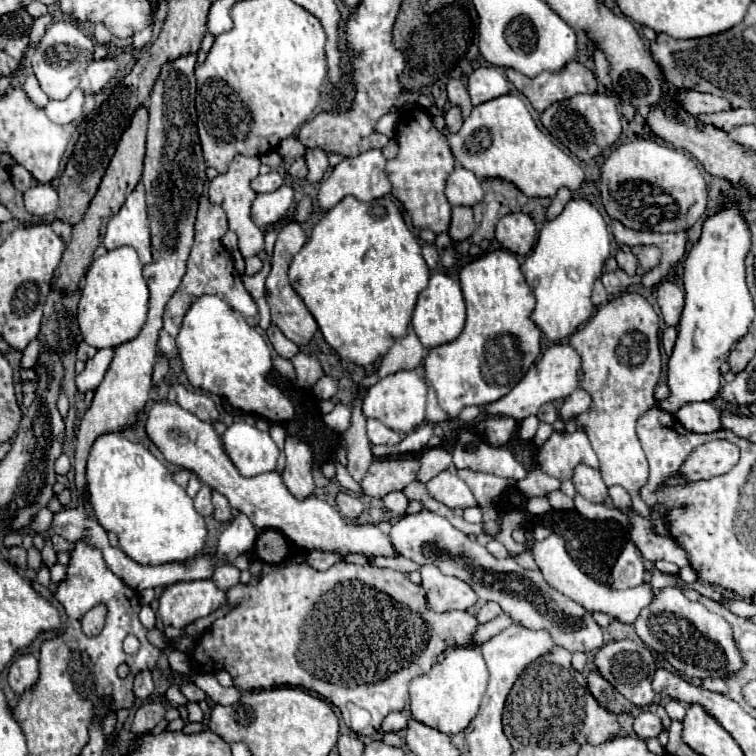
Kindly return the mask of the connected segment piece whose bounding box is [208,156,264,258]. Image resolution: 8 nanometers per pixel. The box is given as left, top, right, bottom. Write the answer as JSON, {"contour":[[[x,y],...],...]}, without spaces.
{"contour":[[[236,156],[228,168],[226,174],[218,174],[212,182],[210,182],[210,188],[208,188],[208,200],[214,202],[214,204],[220,204],[228,216],[228,226],[230,230],[236,232],[238,236],[238,250],[244,258],[250,258],[250,256],[256,256],[260,250],[264,250],[264,232],[262,228],[258,228],[250,216],[250,208],[252,208],[252,202],[256,198],[256,192],[250,188],[250,182],[258,176],[258,170],[260,170],[260,160],[254,156],[254,158],[248,158],[248,156]]]}

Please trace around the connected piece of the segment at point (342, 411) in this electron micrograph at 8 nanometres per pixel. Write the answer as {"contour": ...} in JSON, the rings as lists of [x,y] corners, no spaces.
{"contour":[[[338,402],[330,414],[324,414],[324,422],[336,432],[344,432],[350,426],[350,408],[348,408],[348,404]]]}

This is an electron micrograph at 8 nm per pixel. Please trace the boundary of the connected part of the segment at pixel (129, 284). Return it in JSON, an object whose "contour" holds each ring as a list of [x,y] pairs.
{"contour":[[[130,246],[110,250],[92,260],[78,304],[78,326],[86,344],[94,348],[116,348],[140,332],[148,312],[148,286],[142,268],[136,250]]]}

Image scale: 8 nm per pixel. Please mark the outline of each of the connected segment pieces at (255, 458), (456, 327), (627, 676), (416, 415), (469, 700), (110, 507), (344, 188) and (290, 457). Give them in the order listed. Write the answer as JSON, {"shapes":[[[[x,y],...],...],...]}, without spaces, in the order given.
{"shapes":[[[[234,422],[222,434],[224,450],[242,476],[252,478],[276,470],[280,448],[268,432],[246,422]]],[[[440,272],[432,274],[428,288],[418,296],[418,302],[412,314],[412,328],[418,340],[422,342],[424,348],[436,348],[436,346],[448,344],[462,334],[464,322],[466,322],[466,304],[462,298],[460,284],[446,274],[440,274]]],[[[620,640],[620,642],[608,642],[604,644],[598,654],[596,654],[596,660],[594,660],[598,672],[626,698],[630,700],[634,706],[648,706],[656,692],[652,690],[652,676],[654,676],[654,670],[656,670],[656,664],[654,664],[654,658],[650,654],[650,650],[634,640]]],[[[400,370],[396,374],[380,378],[374,386],[368,388],[366,398],[362,402],[362,410],[366,418],[378,418],[382,424],[394,428],[396,432],[410,432],[424,422],[426,394],[428,386],[416,370]]],[[[458,646],[446,652],[444,660],[434,664],[428,674],[418,676],[410,682],[412,718],[444,734],[458,734],[476,716],[480,700],[486,690],[486,682],[488,682],[488,670],[480,648]]],[[[106,432],[92,444],[86,466],[86,496],[102,528],[116,532],[120,548],[138,564],[188,560],[204,548],[206,524],[194,510],[192,498],[142,444],[130,442],[118,432]]],[[[366,150],[366,152],[362,152],[356,158],[342,160],[332,170],[332,174],[328,176],[328,180],[322,182],[320,192],[318,192],[318,206],[322,210],[330,210],[330,208],[334,208],[348,194],[356,196],[362,202],[376,200],[376,198],[382,198],[382,196],[390,194],[390,182],[388,182],[386,174],[384,174],[384,166],[386,166],[386,158],[382,156],[380,150]]],[[[286,436],[284,444],[286,466],[282,472],[282,482],[296,498],[306,498],[314,492],[312,480],[312,448],[306,442],[300,442],[292,436]]]]}

